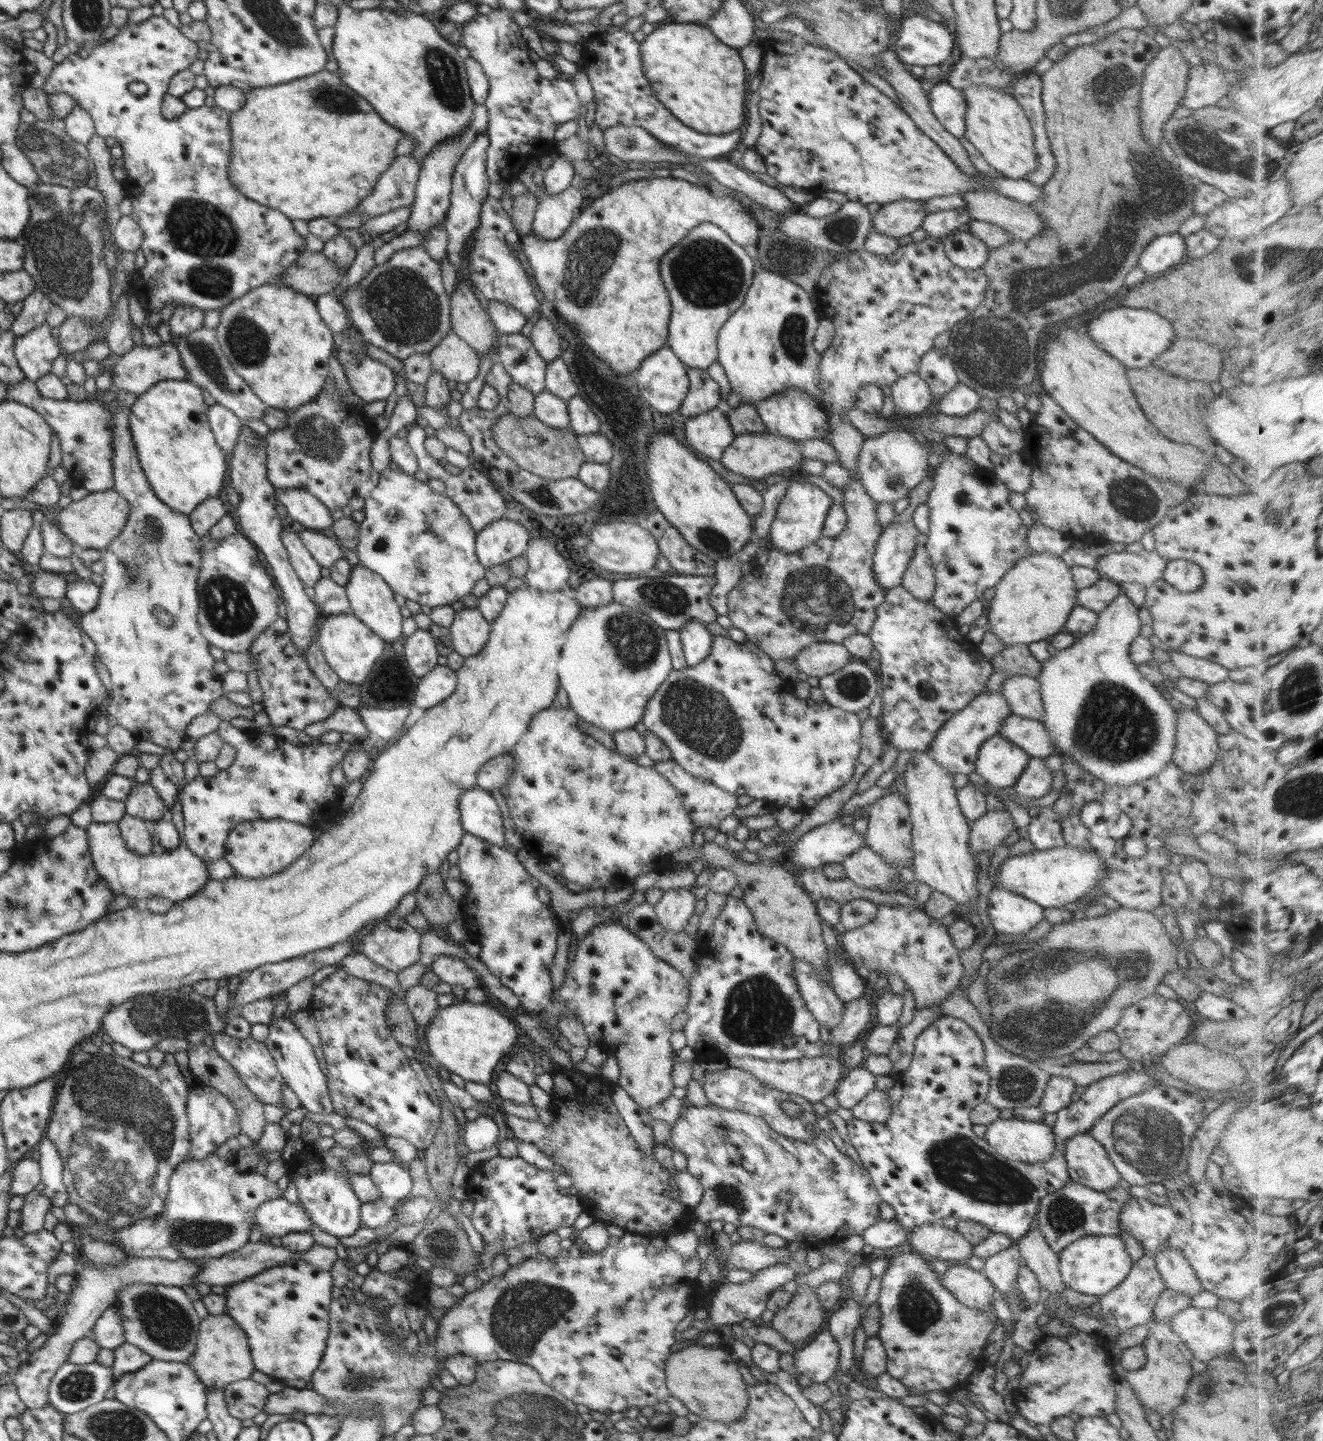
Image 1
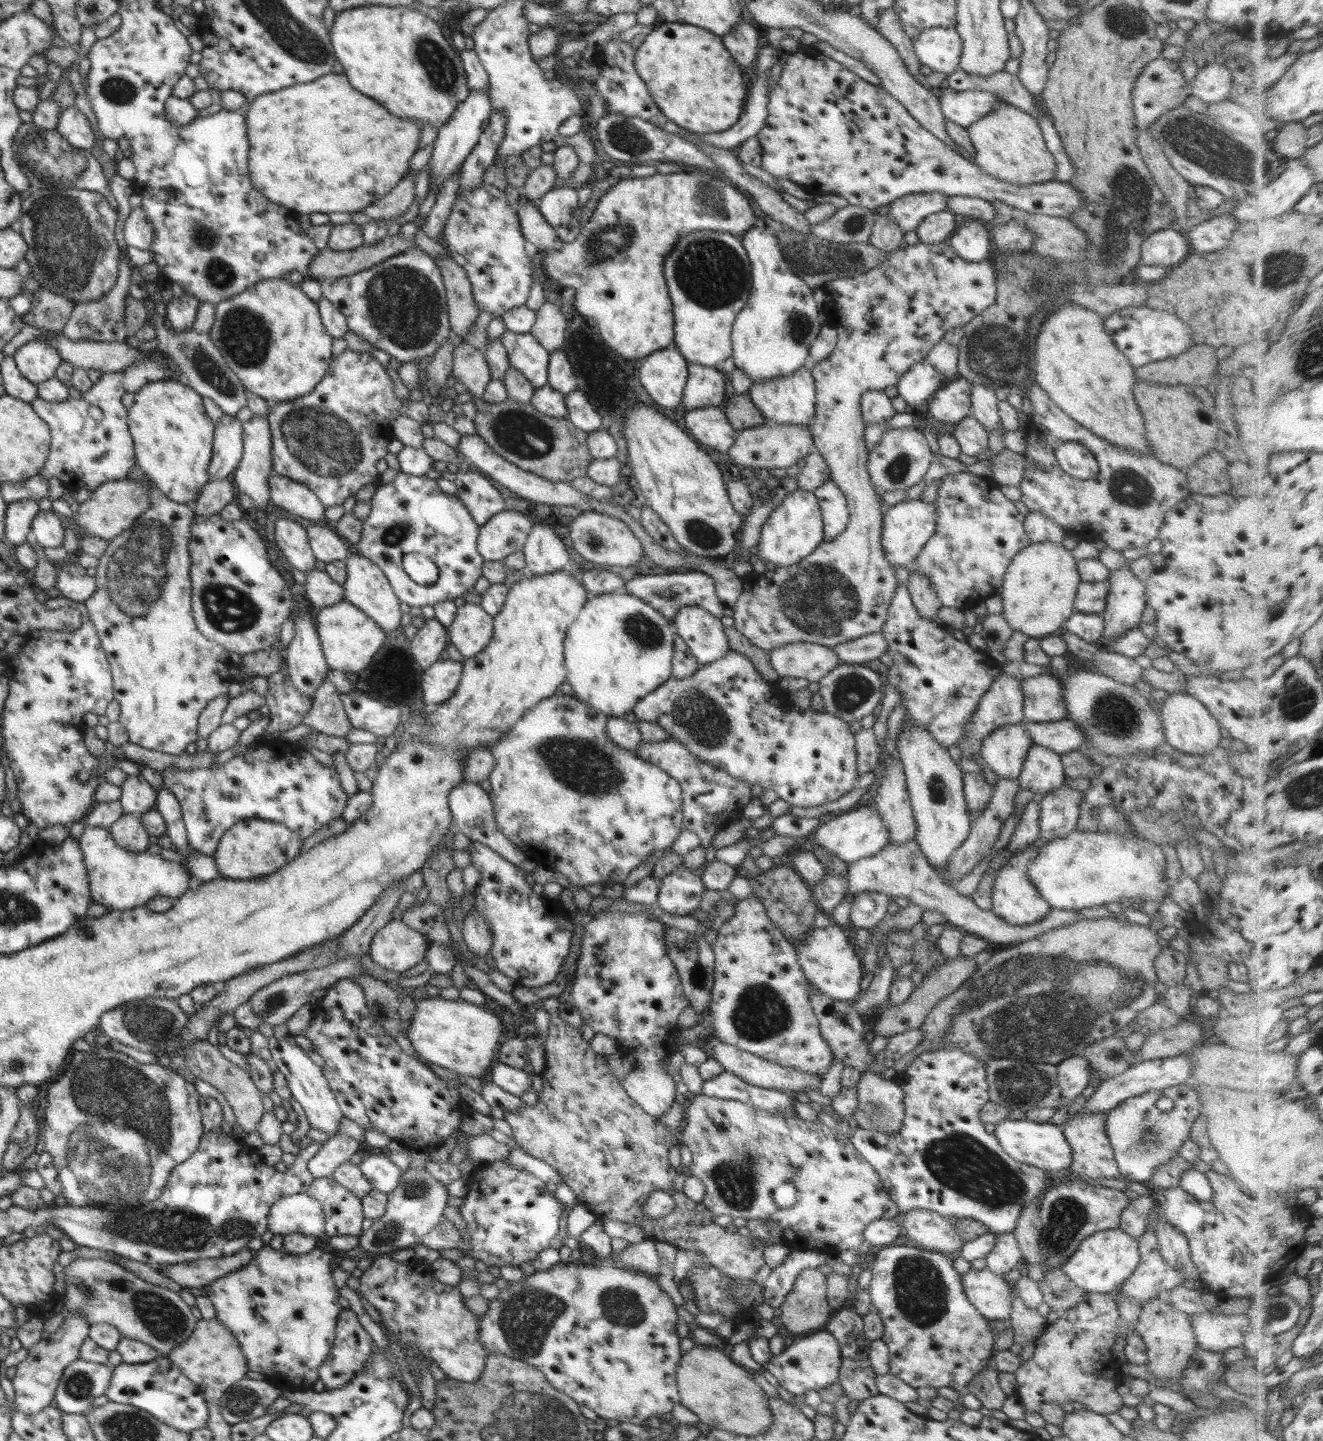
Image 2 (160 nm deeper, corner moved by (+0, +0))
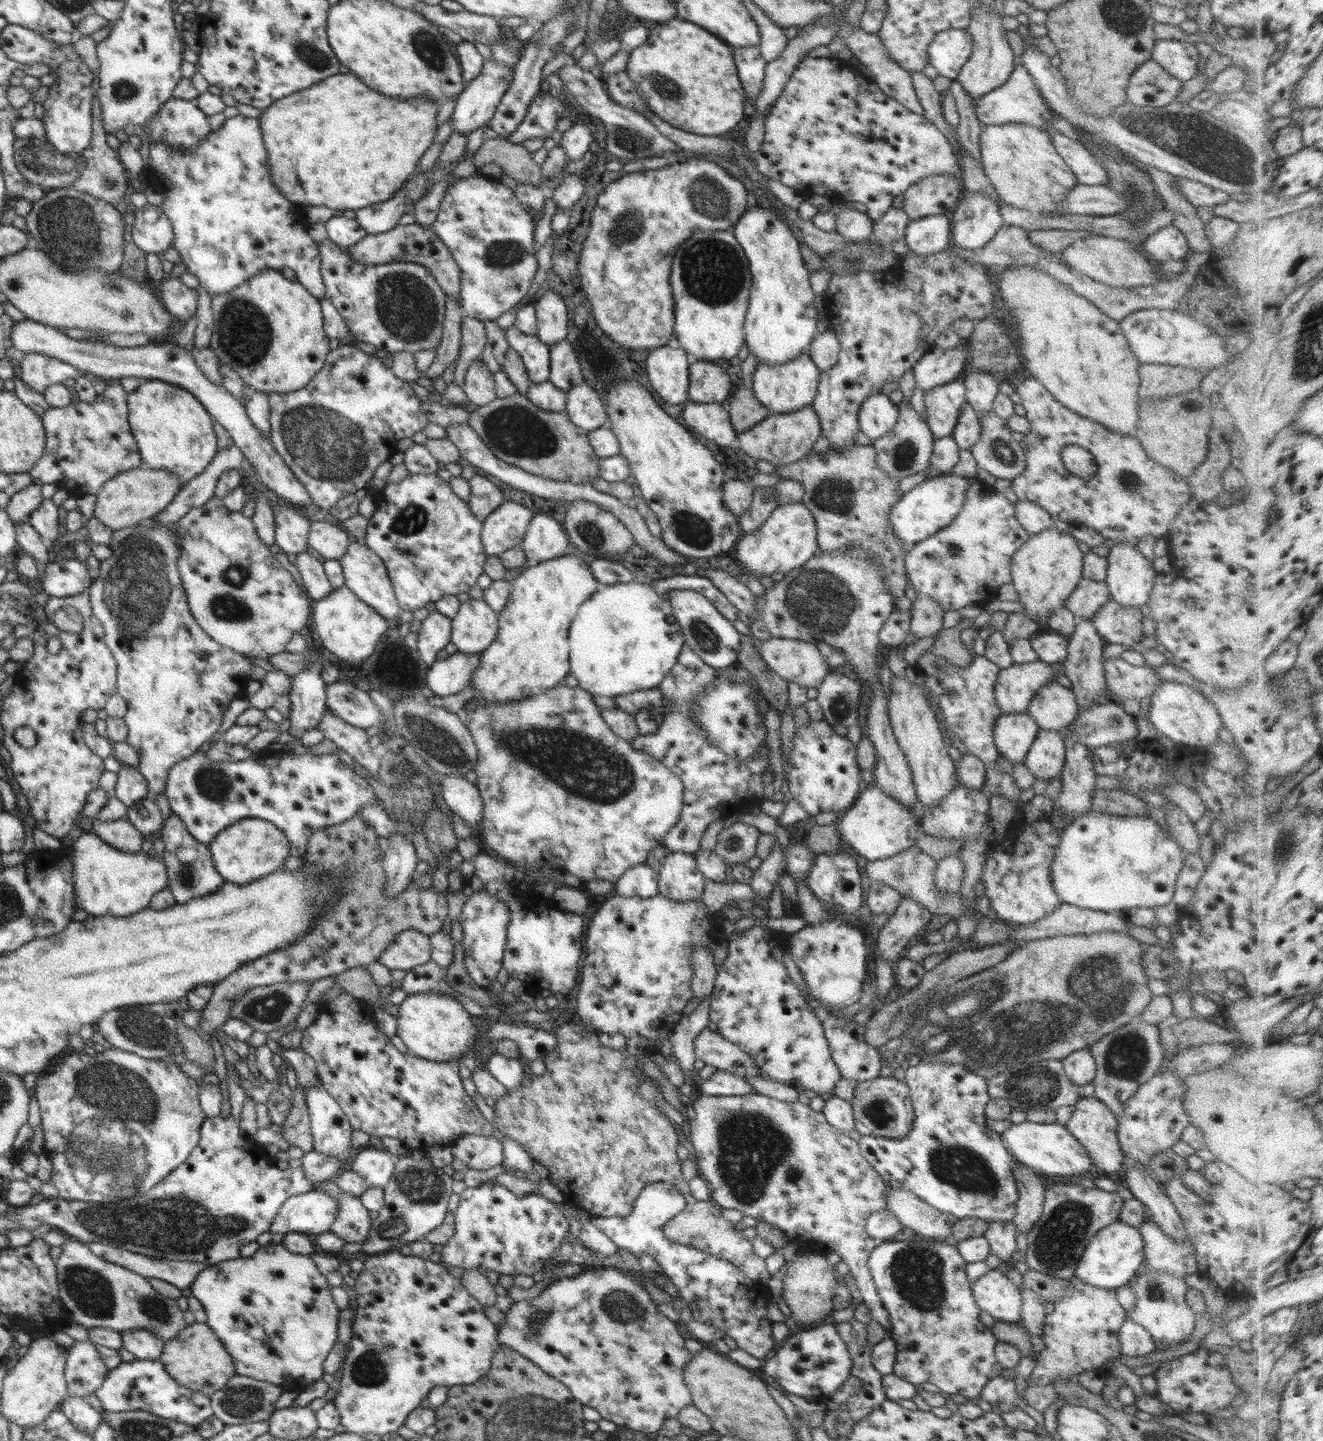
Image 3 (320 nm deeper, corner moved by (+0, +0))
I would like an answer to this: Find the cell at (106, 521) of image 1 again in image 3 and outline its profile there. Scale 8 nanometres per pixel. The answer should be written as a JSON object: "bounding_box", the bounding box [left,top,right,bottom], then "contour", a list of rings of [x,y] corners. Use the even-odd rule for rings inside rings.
{"bounding_box":[94,466,180,531],"contour":[[[141,466],[128,470],[108,480],[96,494],[94,517],[100,519],[108,528],[117,531],[121,528],[136,527],[163,511],[180,491],[180,480],[166,470],[152,470]]]}

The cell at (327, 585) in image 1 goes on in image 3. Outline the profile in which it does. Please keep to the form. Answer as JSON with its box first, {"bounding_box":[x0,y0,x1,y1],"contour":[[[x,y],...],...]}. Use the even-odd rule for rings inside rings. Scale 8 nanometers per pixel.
{"bounding_box":[296,552,334,602],"contour":[[[307,552],[296,556],[296,568],[305,584],[306,594],[312,602],[324,598],[334,589],[323,569],[323,564]]]}

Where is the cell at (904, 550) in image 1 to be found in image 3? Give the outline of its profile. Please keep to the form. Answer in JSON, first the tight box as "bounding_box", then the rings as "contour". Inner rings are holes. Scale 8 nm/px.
{"bounding_box":[889,474,969,547],"contour":[[[941,474],[929,480],[920,479],[912,490],[901,496],[889,512],[894,536],[904,542],[904,547],[911,547],[948,526],[965,503],[966,491],[969,487],[968,480],[968,478],[947,474]]]}

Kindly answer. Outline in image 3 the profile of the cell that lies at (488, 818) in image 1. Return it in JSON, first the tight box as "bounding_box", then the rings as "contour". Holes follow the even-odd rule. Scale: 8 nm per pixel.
{"bounding_box":[441,775,483,832],"contour":[[[462,775],[441,776],[442,798],[450,807],[473,830],[479,832],[479,822],[483,817],[483,800],[478,787],[463,778]]]}

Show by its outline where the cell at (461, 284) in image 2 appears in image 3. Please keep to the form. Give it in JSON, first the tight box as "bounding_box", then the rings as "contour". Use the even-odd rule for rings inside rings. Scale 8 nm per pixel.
{"bounding_box":[348,222,460,300],"contour":[[[417,222],[408,225],[396,225],[380,234],[367,234],[348,248],[353,261],[360,264],[388,264],[392,262],[415,262],[425,266],[436,279],[438,286],[448,295],[460,300],[460,269],[448,247],[430,228]]]}

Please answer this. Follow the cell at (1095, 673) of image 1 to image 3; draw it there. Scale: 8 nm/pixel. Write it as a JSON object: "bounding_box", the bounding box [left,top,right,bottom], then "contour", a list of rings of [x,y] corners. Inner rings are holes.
{"bounding_box":[1105,542,1158,608],"contour":[[[1128,542],[1114,544],[1106,559],[1107,577],[1105,583],[1108,585],[1109,593],[1111,594],[1110,599],[1125,607],[1140,608],[1147,604],[1158,573],[1154,570],[1151,562],[1138,552],[1135,544],[1128,544]]]}

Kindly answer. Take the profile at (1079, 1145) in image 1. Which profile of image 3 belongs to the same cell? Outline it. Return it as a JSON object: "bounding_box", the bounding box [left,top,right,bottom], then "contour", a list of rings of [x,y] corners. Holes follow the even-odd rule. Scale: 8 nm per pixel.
{"bounding_box":[1065,1096,1125,1175],"contour":[[[1082,1096],[1075,1102],[1075,1110],[1072,1117],[1068,1119],[1065,1127],[1084,1145],[1086,1151],[1091,1156],[1094,1170],[1102,1175],[1117,1173],[1124,1167],[1125,1156],[1120,1148],[1117,1137],[1117,1118],[1112,1111],[1094,1096]]]}

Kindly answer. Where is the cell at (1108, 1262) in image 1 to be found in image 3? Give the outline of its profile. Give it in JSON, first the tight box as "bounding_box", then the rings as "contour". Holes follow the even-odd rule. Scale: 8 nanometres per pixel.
{"bounding_box":[1075,1220,1145,1289],"contour":[[[1120,1220],[1101,1228],[1090,1239],[1075,1270],[1075,1276],[1092,1286],[1116,1289],[1129,1284],[1145,1263],[1144,1241],[1140,1231]]]}

